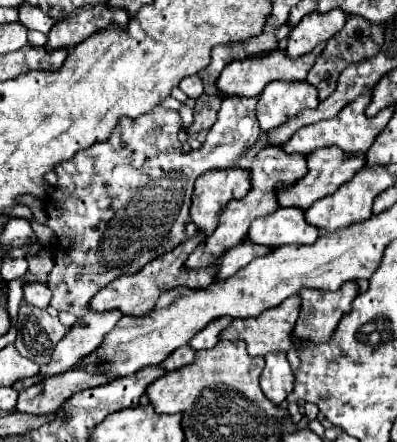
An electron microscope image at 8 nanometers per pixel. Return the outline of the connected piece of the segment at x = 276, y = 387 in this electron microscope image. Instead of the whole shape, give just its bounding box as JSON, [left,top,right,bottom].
[261,351,293,405]

